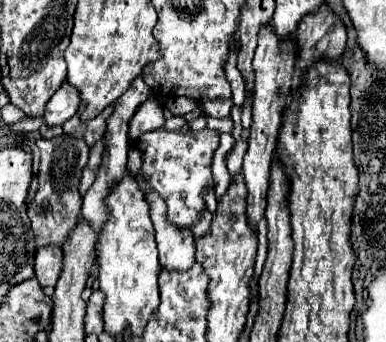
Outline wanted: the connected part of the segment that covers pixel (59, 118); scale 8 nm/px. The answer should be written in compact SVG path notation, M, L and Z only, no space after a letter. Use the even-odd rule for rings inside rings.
M61 85L61 89L49 99L49 105L45 109L45 125L57 127L63 125L67 119L71 119L79 109L81 99L77 97L77 91L71 85Z

